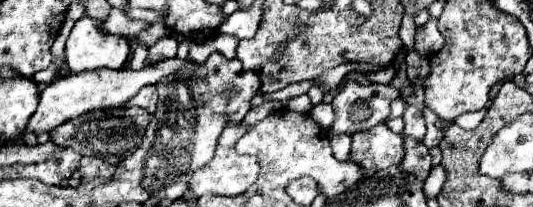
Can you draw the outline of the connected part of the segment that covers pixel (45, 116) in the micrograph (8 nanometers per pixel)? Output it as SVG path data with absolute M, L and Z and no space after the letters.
M161 60L153 66L141 68L141 70L131 70L131 68L123 68L123 70L109 70L109 68L99 68L99 70L91 70L91 72L79 72L79 74L71 74L71 76L63 76L63 78L55 78L41 94L39 94L39 108L35 110L35 114L29 120L27 132L51 132L53 128L57 128L59 124L77 118L85 112L91 110L107 110L107 108L119 108L125 106L125 102L129 98L133 98L143 86L147 84L157 84L161 78L175 74L177 70L189 70L189 72L199 72L199 76L205 80L207 68L201 64L193 64L189 60Z

